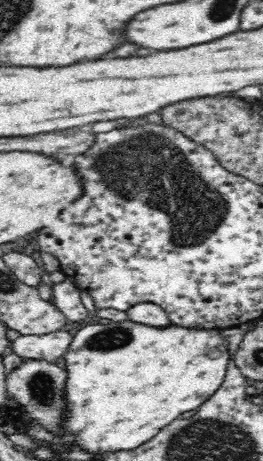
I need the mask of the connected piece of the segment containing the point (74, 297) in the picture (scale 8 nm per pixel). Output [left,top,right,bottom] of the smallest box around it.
[50,280,88,322]

